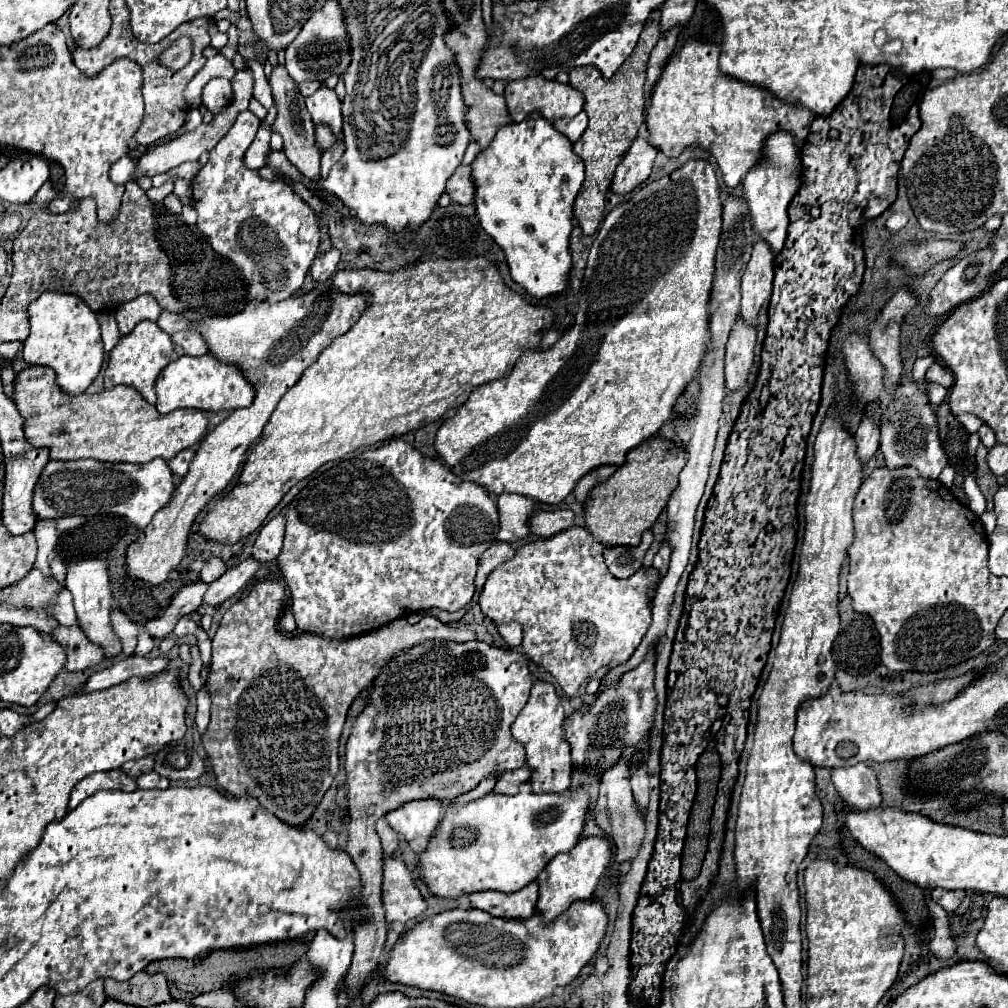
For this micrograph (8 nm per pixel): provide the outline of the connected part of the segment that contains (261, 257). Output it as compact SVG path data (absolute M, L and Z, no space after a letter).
M240 112L234 126L228 134L210 150L210 160L202 166L198 176L192 180L192 204L198 212L198 230L210 240L214 252L226 256L236 264L246 280L246 296L248 302L266 302L274 304L286 298L292 298L300 292L302 282L308 274L312 260L316 258L320 244L320 228L318 216L314 210L292 190L290 184L282 180L262 180L256 170L248 170L242 164L242 156L252 144L260 120L252 112Z

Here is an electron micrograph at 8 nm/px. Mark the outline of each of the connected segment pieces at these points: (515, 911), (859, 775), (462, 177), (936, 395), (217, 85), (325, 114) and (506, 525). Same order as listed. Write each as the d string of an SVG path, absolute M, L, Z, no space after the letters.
M532 882L520 892L504 894L504 892L476 892L470 896L472 908L480 908L492 916L500 918L532 918L536 914L538 900L538 884Z
M868 764L834 768L832 782L848 806L866 810L882 802L876 772Z
M460 164L460 168L456 168L454 176L448 178L446 184L446 192L450 194L450 198L458 204L470 204L474 198L474 188L472 188L472 180L470 180L470 166Z
M924 382L924 392L928 392L928 400L930 400L932 406L938 406L946 396L946 388L944 386L928 384L928 382Z
M214 78L210 80L204 88L202 88L202 104L210 110L210 112L220 112L222 106L226 106L232 98L232 88L230 88L230 80L224 78Z
M320 82L320 88L306 98L306 108L314 122L328 124L334 134L340 134L343 127L341 101L332 88L326 86L326 82Z
M502 494L496 498L500 514L500 542L522 542L528 538L528 516L534 516L540 510L530 498L518 494Z

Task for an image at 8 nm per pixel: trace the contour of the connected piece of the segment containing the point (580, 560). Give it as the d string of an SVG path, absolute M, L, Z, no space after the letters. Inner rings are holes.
M574 526L552 538L526 542L518 548L516 556L508 564L498 566L488 576L484 590L478 598L482 614L490 618L494 624L522 624L524 654L538 666L546 668L558 680L564 694L570 698L576 696L580 686L588 678L596 676L602 668L618 666L632 656L632 652L638 648L638 644L650 628L650 596L656 592L662 580L656 568L644 566L634 576L618 580L608 572L602 558L602 550L604 544L596 544L596 540L592 540L592 534L584 532L584 528L580 526Z

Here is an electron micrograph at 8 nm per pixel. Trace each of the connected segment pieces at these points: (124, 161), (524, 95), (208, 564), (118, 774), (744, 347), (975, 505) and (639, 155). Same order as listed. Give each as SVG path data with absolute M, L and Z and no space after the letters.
M122 156L118 162L114 162L114 166L110 168L110 176L114 178L116 184L128 184L132 180L132 174L136 170L136 164L128 158Z
M528 76L522 80L508 82L506 90L504 90L504 98L506 98L508 114L514 122L524 120L530 112L540 112L550 122L554 122L558 118L572 118L582 110L582 104L584 104L584 98L576 88L572 88L568 84L560 84L558 80L546 80L542 76Z
M210 558L204 562L204 568L200 570L200 580L202 582L214 582L216 578L220 578L226 570L226 564L220 558Z
M110 770L110 772L100 772L100 774L90 774L82 782L76 784L70 796L70 808L76 808L82 800L92 796L98 790L122 790L122 792L132 792L136 790L136 782L126 776L122 770Z
M740 318L732 326L728 344L726 344L726 388L736 390L746 382L746 376L750 372L752 360L754 360L754 342L756 342L756 330L748 328Z
M972 468L972 472L968 474L968 478L966 478L966 496L968 496L968 500L970 500L970 510L976 514L976 516L980 516L984 510L986 510L986 500L984 500L984 496L982 496L982 492L980 492L980 488L978 488L978 484L976 484L976 470Z
M640 134L628 148L628 152L622 156L620 164L616 166L616 174L612 178L612 188L618 194L630 192L634 186L644 182L650 172L656 158L656 148L648 144L648 140Z

